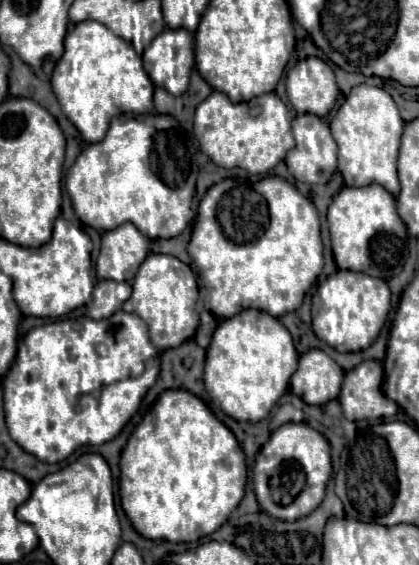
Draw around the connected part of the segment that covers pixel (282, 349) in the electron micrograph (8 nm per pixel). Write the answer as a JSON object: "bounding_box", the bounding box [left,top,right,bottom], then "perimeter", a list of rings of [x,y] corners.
{"bounding_box":[205,310,297,422],"perimeter":[[[243,310],[237,316],[223,320],[213,334],[205,360],[205,388],[209,392],[211,401],[233,420],[259,422],[287,392],[289,378],[293,376],[295,370],[297,370],[297,352],[287,328],[267,312]]]}

